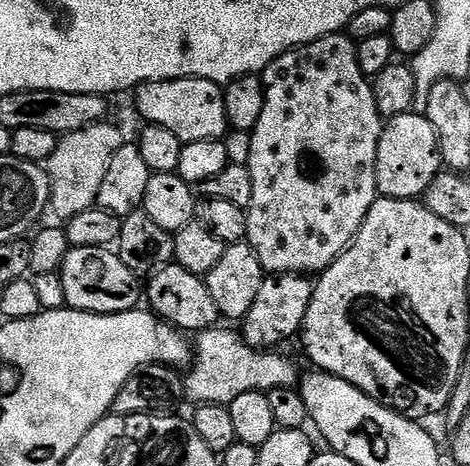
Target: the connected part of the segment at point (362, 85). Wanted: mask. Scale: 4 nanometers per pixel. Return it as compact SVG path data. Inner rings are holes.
M339 32L336 34L329 34L327 38L321 38L315 42L309 42L303 46L296 46L293 50L284 52L278 57L273 64L267 66L262 71L260 77L262 82L266 86L266 95L264 96L264 112L260 115L260 124L256 124L256 128L250 134L251 138L251 156L249 160L250 175L252 176L252 204L249 210L246 211L248 216L248 232L246 233L246 241L249 242L251 248L256 252L256 256L260 260L263 271L267 275L273 276L275 274L305 274L307 276L317 276L332 265L334 261L341 256L344 251L350 246L351 242L354 241L354 237L360 232L360 228L364 224L364 220L368 216L368 212L372 208L372 204L378 201L380 195L378 192L378 181L376 180L376 152L378 151L378 145L380 144L380 136L382 135L382 128L384 125L384 119L376 108L376 96L374 95L374 87L371 79L367 78L366 75L360 72L360 64L356 60L356 52L358 51L357 45L353 38L350 37L349 33Z

